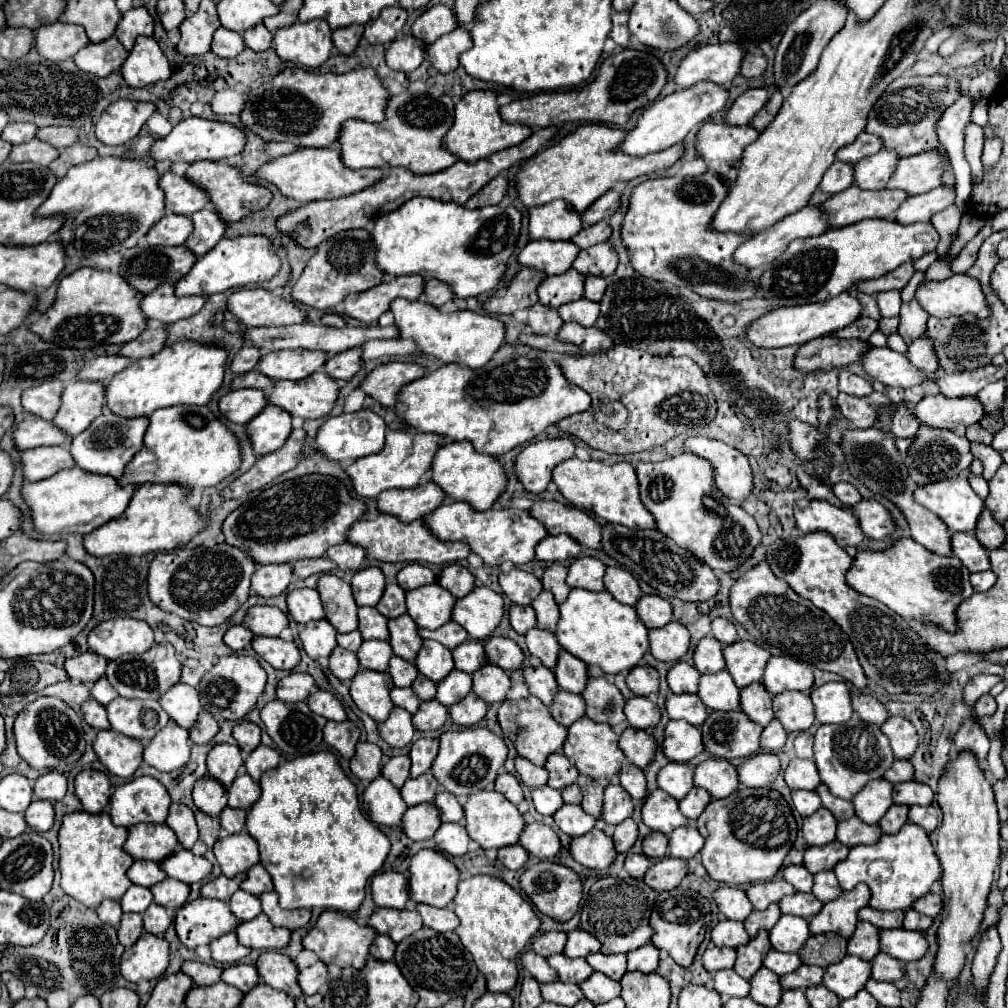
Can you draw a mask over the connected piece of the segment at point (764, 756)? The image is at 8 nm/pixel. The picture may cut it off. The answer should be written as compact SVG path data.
M758 752L738 766L738 778L744 786L762 788L770 786L780 772L780 758L772 752Z

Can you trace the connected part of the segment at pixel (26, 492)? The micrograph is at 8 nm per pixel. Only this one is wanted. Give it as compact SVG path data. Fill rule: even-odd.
M78 466L60 470L58 474L22 484L22 500L30 508L32 524L42 534L90 534L108 520L120 516L136 486L118 486L112 476L86 472Z

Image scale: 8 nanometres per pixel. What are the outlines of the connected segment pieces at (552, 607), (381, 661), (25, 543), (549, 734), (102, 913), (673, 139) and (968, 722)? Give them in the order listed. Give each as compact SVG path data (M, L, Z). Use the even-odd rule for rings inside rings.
M540 592L540 596L532 602L532 608L536 610L536 616L538 616L538 628L542 630L550 630L554 632L556 630L556 624L558 624L558 618L560 618L560 610L558 610L558 604L554 600L554 596L550 592Z
M366 640L362 642L360 650L358 650L358 660L362 670L378 670L378 672L386 672L388 670L388 662L392 658L392 650L388 642L382 640Z
M14 532L10 538L2 540L2 550L8 554L8 566L10 570L18 566L24 560L36 560L36 562L54 562L64 556L66 544L64 542L44 542L44 540L32 540L24 536L22 532Z
M528 696L522 700L504 700L498 710L498 722L502 726L504 736L514 740L518 754L536 766L544 766L546 758L550 754L562 750L562 744L568 734L566 728L562 728L558 722L554 722L548 706L544 706L536 696Z
M104 900L100 906L98 906L98 916L102 918L102 922L110 924L110 926L118 926L120 922L120 916L122 916L122 908L120 908L120 902L116 900Z
M698 82L692 88L676 90L670 96L650 104L638 118L636 126L626 134L626 138L616 146L616 152L624 152L630 156L646 156L652 152L662 152L678 142L698 124L706 122L712 114L720 112L728 100L728 92L724 86L712 82Z
M968 716L960 724L960 728L958 728L956 736L954 736L954 746L956 746L956 750L972 750L978 760L986 760L990 740L986 736L986 730L978 722L978 718Z

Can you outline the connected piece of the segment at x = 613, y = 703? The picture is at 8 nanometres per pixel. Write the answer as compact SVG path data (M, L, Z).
M590 678L582 696L586 700L586 716L594 722L606 722L614 728L626 722L626 716L622 712L624 696L610 680Z

